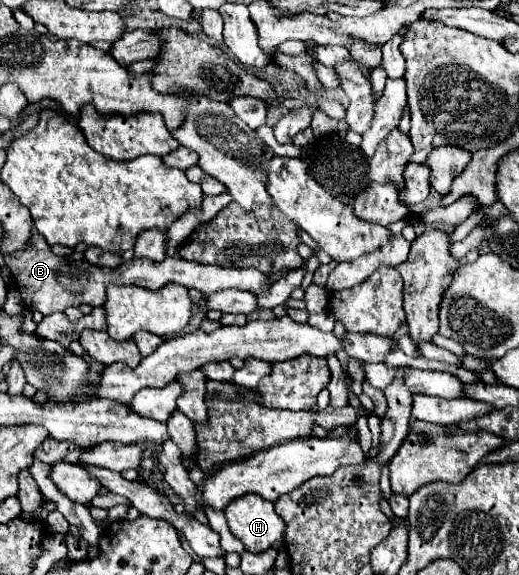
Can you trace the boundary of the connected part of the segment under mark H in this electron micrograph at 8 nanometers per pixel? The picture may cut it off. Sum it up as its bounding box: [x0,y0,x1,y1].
[224,493,284,553]

